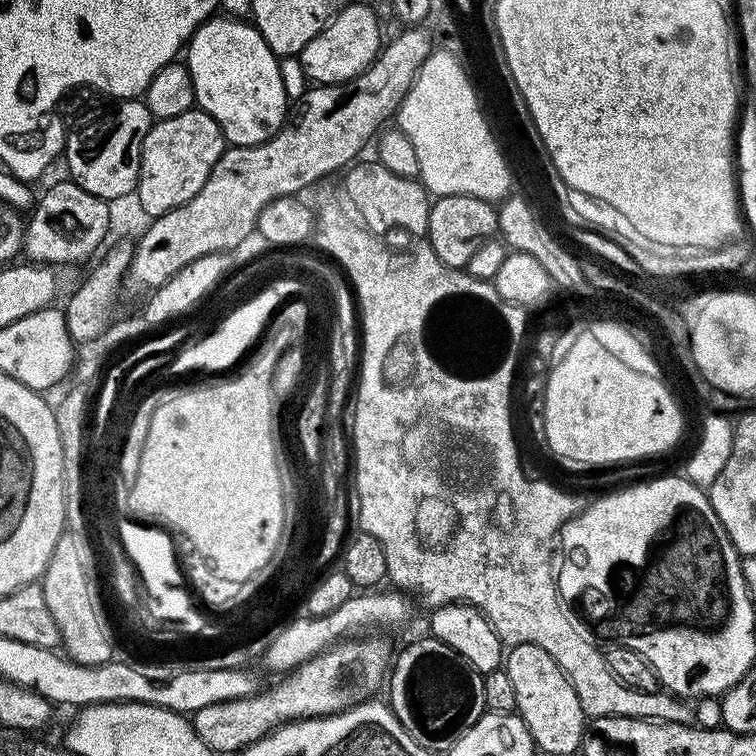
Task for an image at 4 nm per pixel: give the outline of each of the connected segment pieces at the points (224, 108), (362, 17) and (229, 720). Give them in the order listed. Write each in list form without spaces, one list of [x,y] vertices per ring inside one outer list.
[[[227,14],[213,15],[211,20],[197,26],[196,33],[186,45],[186,56],[187,52],[186,63],[194,82],[196,104],[201,112],[216,119],[229,145],[264,144],[284,127],[290,112],[288,113],[288,92],[284,89],[284,76],[280,73],[281,61],[270,50],[270,46],[266,46],[255,23]]]
[[[349,2],[318,35],[306,42],[299,54],[298,63],[301,70],[312,79],[313,85],[343,86],[355,76],[364,74],[376,61],[381,47],[380,20],[375,10],[364,4]]]
[[[371,636],[352,638],[321,652],[319,656],[311,656],[305,664],[287,673],[281,679],[284,680],[281,684],[273,688],[265,687],[255,696],[202,706],[202,710],[191,717],[198,738],[202,738],[202,742],[206,742],[213,753],[239,754],[243,748],[248,748],[275,728],[289,724],[292,720],[306,720],[309,716],[333,716],[375,697],[379,693],[376,691],[380,683],[383,685],[389,675],[390,656],[388,658],[387,646],[378,637]]]

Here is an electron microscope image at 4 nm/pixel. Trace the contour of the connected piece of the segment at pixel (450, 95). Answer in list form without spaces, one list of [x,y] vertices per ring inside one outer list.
[[[433,49],[426,62],[419,68],[419,74],[407,92],[406,98],[400,103],[396,124],[414,146],[420,172],[418,178],[433,197],[470,194],[471,197],[500,202],[511,193],[512,174],[480,110],[476,92],[462,65],[463,61],[452,56],[448,49]]]

